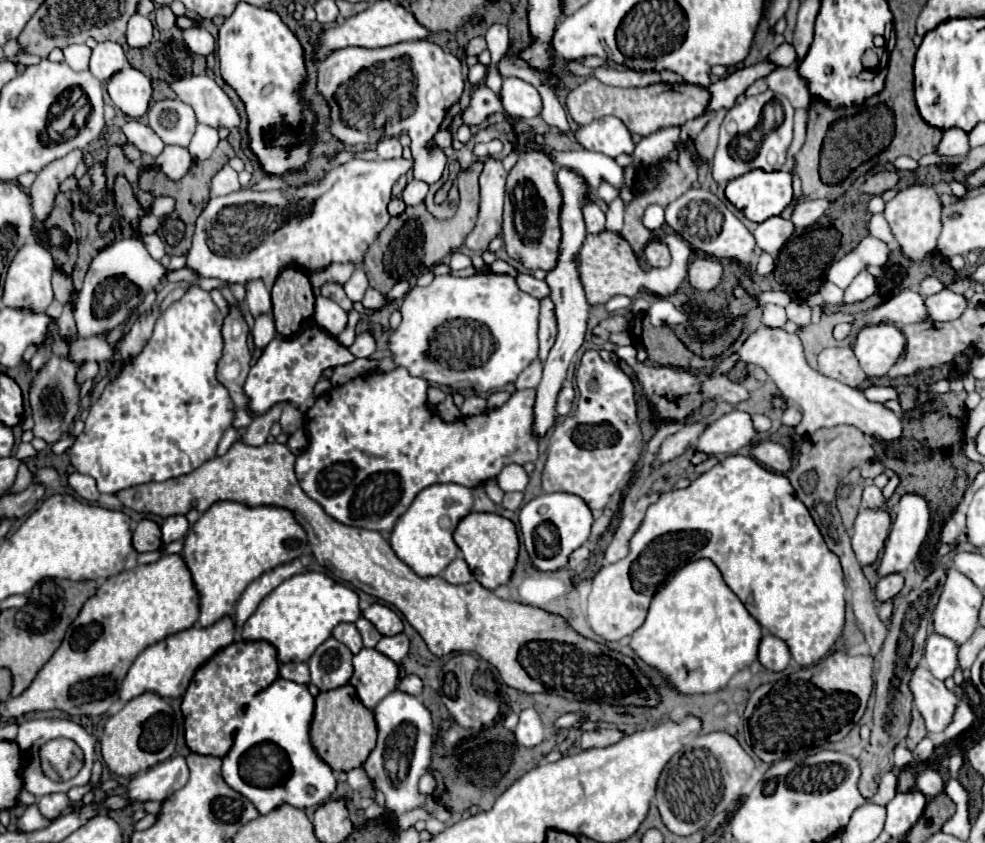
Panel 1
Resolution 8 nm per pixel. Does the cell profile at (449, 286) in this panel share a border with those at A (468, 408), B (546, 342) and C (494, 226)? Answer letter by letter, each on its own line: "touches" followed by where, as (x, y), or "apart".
A: touches (480, 394)
B: touches (538, 328)
C: apart

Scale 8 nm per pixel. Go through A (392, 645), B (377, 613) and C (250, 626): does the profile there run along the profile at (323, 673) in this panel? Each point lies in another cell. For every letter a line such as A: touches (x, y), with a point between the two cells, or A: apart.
A: apart
B: apart
C: touches (317, 647)

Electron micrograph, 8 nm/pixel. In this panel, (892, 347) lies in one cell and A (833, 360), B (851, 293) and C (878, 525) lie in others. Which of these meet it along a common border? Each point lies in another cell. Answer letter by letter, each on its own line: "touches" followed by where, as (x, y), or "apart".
A: touches (860, 365)
B: apart
C: apart

